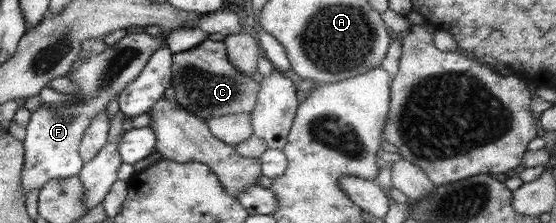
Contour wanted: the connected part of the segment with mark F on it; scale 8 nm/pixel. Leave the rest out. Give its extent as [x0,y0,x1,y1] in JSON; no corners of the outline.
[21,32,166,199]

